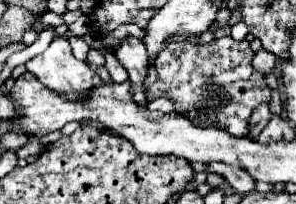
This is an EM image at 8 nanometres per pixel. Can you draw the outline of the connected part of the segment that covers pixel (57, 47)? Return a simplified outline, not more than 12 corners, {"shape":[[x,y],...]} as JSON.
{"shape":[[65,36],[25,66],[41,84],[83,98],[97,72],[71,54]]}

